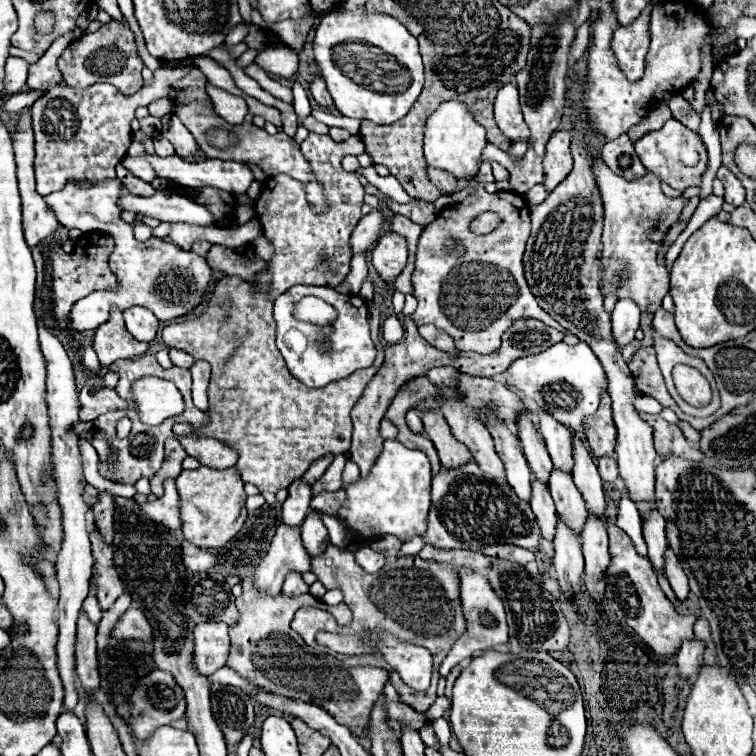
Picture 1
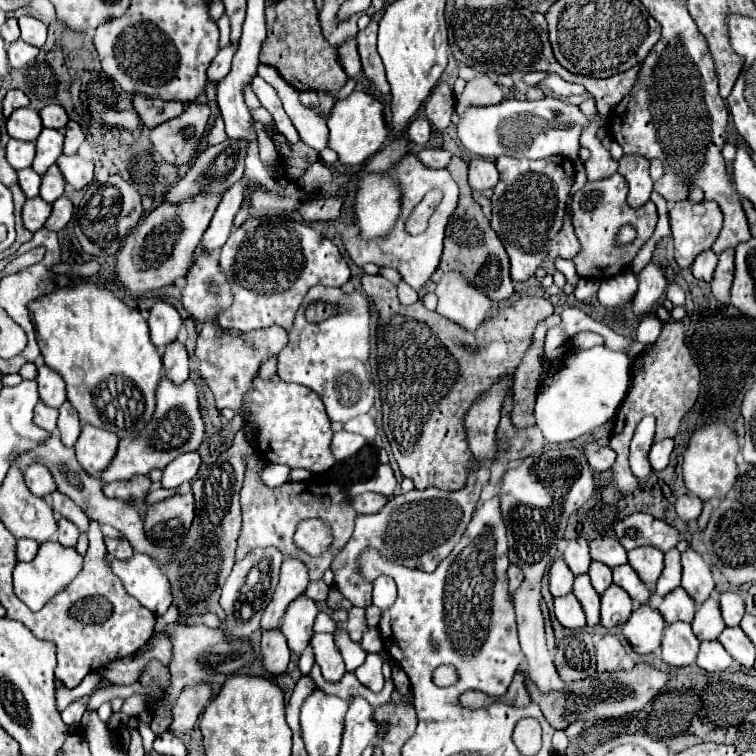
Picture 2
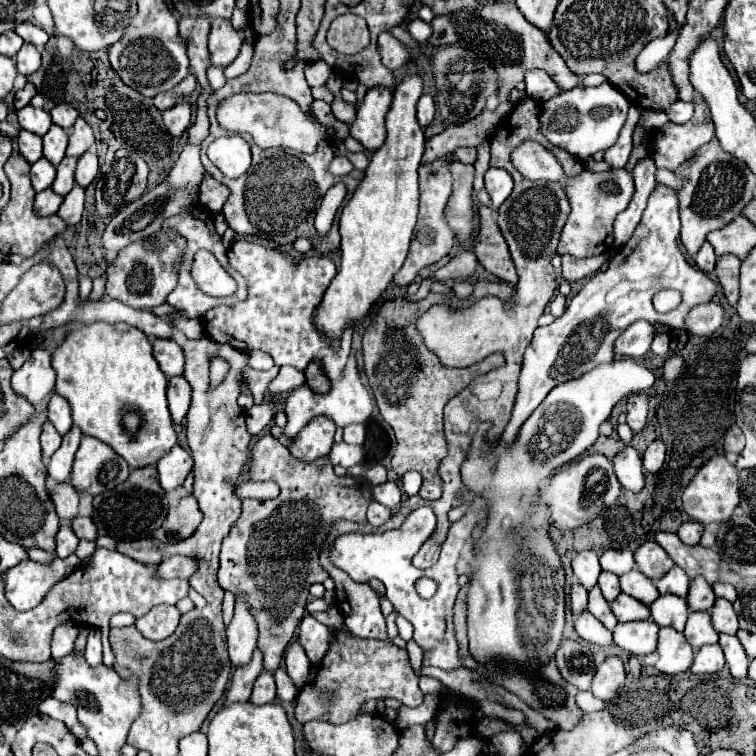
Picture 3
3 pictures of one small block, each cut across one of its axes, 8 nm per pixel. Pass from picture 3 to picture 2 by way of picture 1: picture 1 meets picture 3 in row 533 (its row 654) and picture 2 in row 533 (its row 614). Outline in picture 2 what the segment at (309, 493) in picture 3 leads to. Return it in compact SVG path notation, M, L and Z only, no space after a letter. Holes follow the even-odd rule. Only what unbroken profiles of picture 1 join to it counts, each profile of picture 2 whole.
M246 468L246 476L244 476L244 484L240 490L240 504L242 504L242 532L238 536L238 550L236 550L236 560L244 558L244 554L248 554L252 548L264 548L264 546L274 546L278 548L284 556L290 558L300 558L306 566L308 566L308 578L310 582L320 580L322 574L330 568L332 562L332 554L340 552L346 542L352 536L354 530L354 520L356 520L356 512L350 506L348 494L344 488L336 486L336 484L318 484L314 480L306 480L306 482L286 482L282 486L276 488L268 488L262 480L260 480L260 470L262 468ZM306 518L322 518L332 526L332 534L334 534L334 544L330 548L330 552L326 552L326 556L320 558L312 558L306 556L302 550L298 550L292 542L296 524L300 520Z

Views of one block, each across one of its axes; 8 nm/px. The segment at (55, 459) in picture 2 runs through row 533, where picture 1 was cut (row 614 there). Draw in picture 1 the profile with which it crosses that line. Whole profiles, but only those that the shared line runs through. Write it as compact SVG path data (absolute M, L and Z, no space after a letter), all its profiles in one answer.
M128 608L124 614L120 614L118 622L114 624L112 638L132 638L132 640L144 640L144 642L152 642L152 626L148 624L144 612L140 608Z

